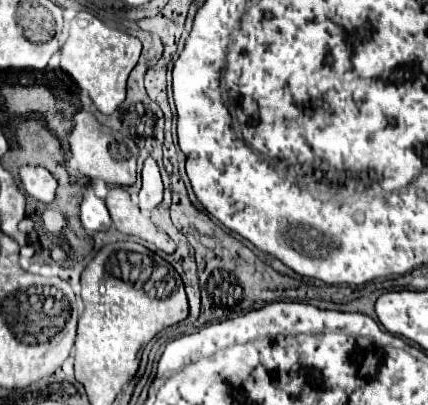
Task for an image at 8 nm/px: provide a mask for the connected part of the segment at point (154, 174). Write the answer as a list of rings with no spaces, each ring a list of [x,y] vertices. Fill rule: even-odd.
[[[146,159],[144,161],[144,169],[142,169],[142,189],[140,189],[140,209],[144,213],[152,211],[156,205],[160,205],[164,197],[164,185],[160,179],[160,171],[154,159]]]

